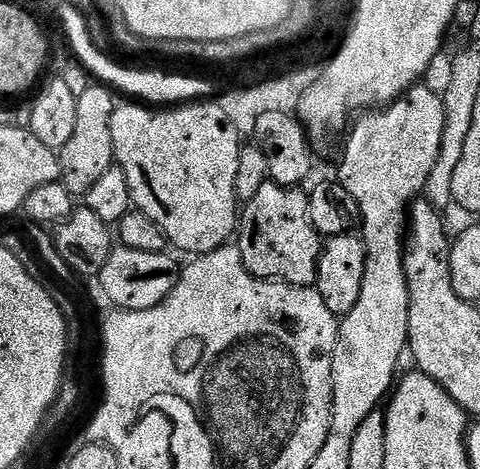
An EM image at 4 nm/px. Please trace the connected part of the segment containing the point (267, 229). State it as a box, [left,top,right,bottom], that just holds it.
[237,182,321,288]

